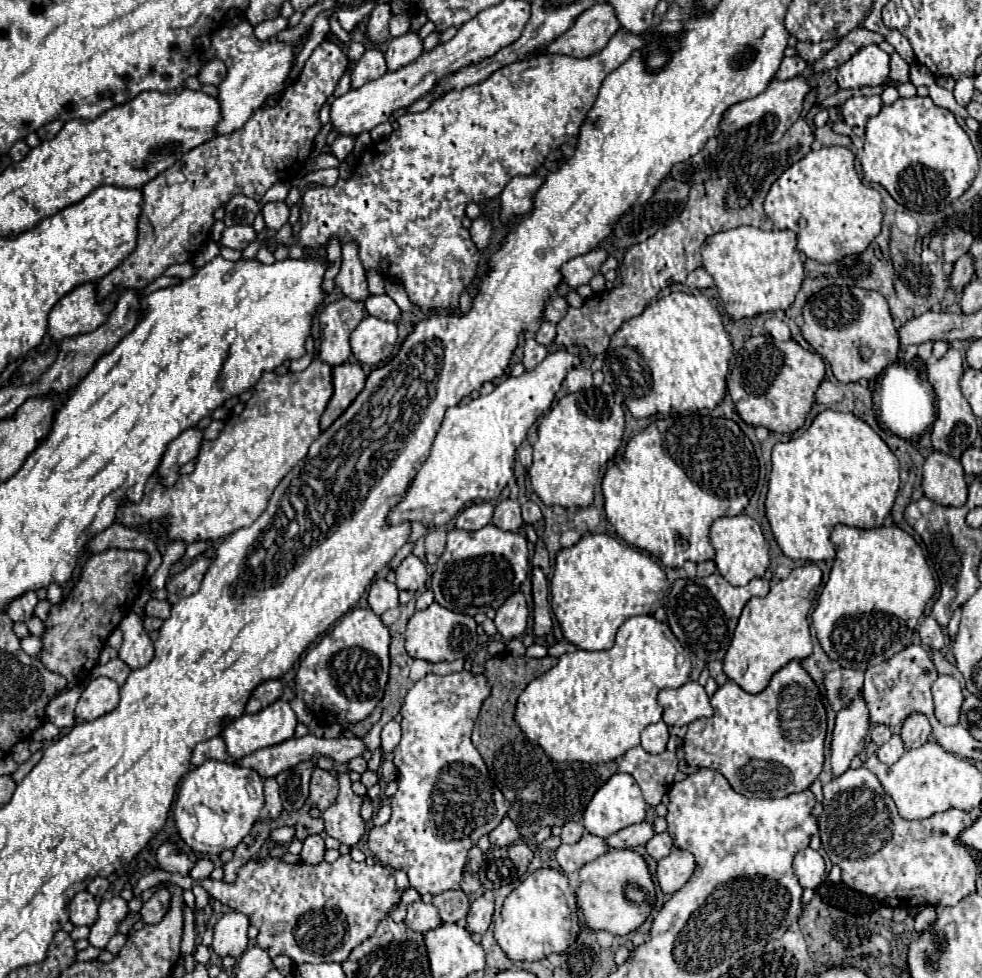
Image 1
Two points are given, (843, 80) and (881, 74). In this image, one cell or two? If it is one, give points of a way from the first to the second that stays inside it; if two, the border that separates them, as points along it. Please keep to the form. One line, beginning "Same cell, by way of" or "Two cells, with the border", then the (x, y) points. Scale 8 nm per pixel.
Same cell, by way of (849, 82)

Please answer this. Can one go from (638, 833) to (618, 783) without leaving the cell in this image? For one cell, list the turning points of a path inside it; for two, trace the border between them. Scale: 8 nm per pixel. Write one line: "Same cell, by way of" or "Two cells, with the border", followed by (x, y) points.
Two cells, with the border (606, 839), (615, 834), (615, 832), (627, 828), (627, 826), (640, 824), (648, 819)

